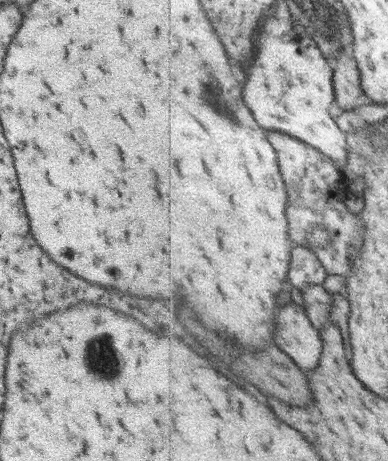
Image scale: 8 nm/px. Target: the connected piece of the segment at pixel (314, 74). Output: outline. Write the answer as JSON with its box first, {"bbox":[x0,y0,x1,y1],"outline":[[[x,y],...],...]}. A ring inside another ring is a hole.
{"bbox":[247,18,351,168],"outline":[[[269,18],[265,22],[263,34],[259,36],[259,54],[249,70],[247,80],[247,104],[251,110],[255,110],[255,118],[259,118],[259,124],[279,132],[285,132],[300,138],[321,150],[323,154],[335,159],[339,166],[344,168],[348,165],[351,157],[351,144],[348,133],[339,128],[337,120],[331,114],[331,106],[337,100],[337,90],[333,86],[333,68],[329,60],[325,58],[325,52],[319,48],[314,38],[309,34],[307,28],[301,22],[295,20],[281,20],[281,18]]]}

